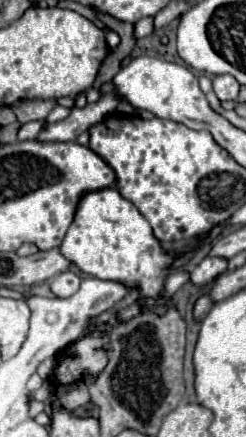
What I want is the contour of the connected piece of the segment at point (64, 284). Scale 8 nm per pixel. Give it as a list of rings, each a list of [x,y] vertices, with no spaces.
[[[64,271],[64,273],[56,275],[54,281],[52,281],[52,285],[50,285],[52,293],[56,297],[60,297],[60,299],[72,297],[78,291],[78,287],[80,287],[80,277],[74,275],[72,271]]]

